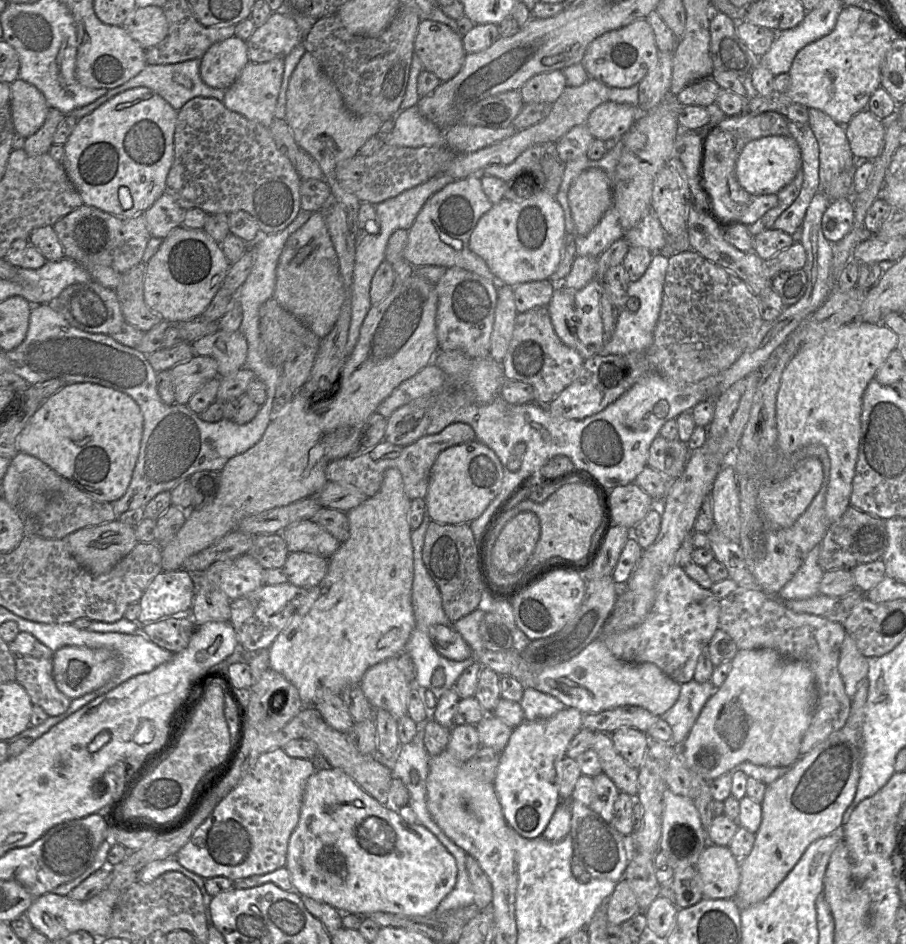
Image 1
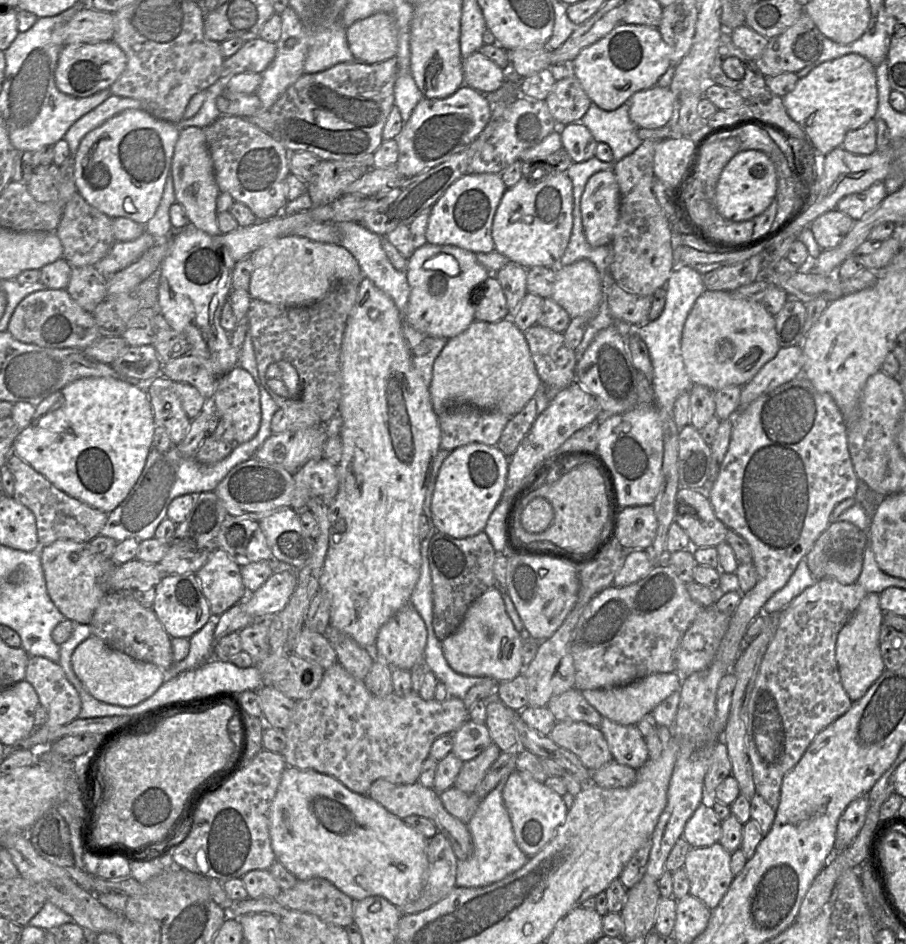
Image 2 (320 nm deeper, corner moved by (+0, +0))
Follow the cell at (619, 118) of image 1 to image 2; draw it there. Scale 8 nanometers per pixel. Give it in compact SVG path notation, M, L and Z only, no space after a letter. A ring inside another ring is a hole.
M658 85L634 93L628 100L629 117L637 128L657 129L675 119L677 97Z

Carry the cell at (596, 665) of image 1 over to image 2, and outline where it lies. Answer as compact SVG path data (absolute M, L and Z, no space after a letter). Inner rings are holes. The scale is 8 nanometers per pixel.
M656 673L634 681L626 686L583 690L582 695L603 718L621 725L636 725L646 714L668 698L673 692L680 691L682 678L676 673Z

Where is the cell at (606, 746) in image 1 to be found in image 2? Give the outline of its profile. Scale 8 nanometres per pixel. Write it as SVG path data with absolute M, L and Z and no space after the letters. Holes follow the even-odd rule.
M556 722L549 737L573 752L591 772L613 760L602 731L586 722Z

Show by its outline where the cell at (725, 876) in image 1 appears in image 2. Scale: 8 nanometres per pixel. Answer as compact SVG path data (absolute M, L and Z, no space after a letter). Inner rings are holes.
M720 842L711 846L691 847L684 863L690 882L689 894L700 899L711 910L716 908L734 878L730 869L730 861L731 853Z

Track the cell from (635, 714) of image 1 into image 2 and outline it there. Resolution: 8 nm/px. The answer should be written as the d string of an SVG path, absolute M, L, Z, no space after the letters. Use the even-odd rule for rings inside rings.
M575 687L553 697L547 707L557 722L586 722L592 726L599 727L603 718L584 698L582 691Z

